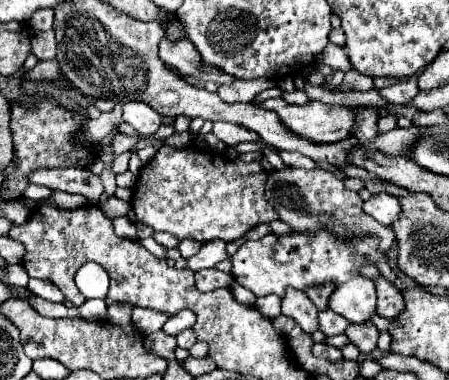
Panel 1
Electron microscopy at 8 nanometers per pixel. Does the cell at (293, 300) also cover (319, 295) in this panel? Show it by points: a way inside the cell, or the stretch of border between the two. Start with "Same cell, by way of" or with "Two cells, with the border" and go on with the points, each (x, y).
Two cells, with the border (304, 291), (307, 294), (307, 297), (309, 297), (309, 299), (315, 304), (315, 307), (317, 307), (318, 311)

